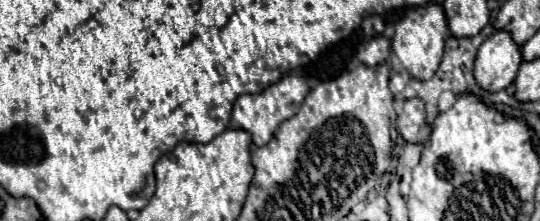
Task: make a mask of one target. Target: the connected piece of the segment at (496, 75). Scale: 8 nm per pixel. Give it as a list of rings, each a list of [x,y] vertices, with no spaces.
[[[496,30],[478,50],[474,76],[482,88],[496,92],[514,84],[520,64],[522,46],[514,42],[510,32]]]

